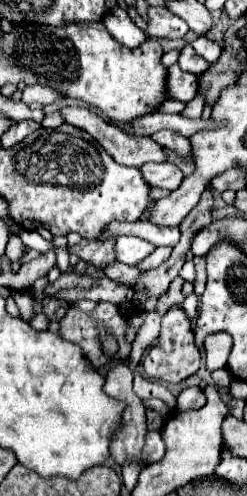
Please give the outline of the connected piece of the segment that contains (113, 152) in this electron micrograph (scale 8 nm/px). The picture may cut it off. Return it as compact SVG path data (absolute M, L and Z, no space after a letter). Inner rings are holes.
M64 107L62 115L66 123L92 135L104 147L104 151L110 157L114 157L114 161L118 161L120 165L142 167L148 161L168 161L166 151L160 145L156 145L156 141L152 141L150 137L130 137L120 127L108 125L102 117L84 107Z

